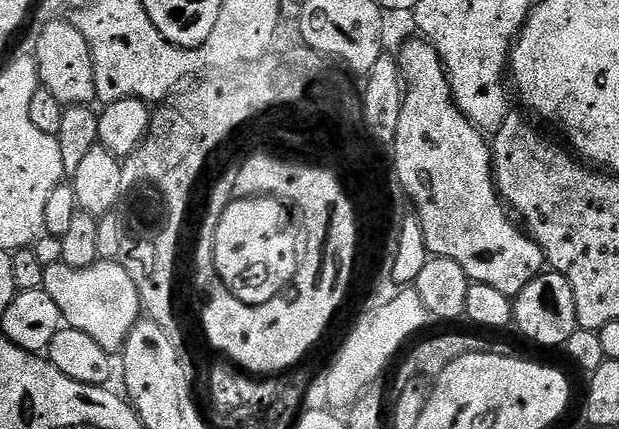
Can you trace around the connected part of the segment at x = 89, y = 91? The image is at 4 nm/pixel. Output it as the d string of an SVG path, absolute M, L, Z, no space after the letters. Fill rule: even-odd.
M56 19L40 31L34 50L36 68L40 74L40 85L45 87L64 107L82 107L96 99L96 74L90 45L77 29L75 22Z

